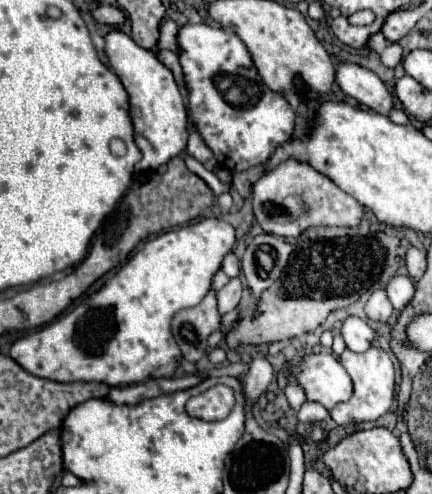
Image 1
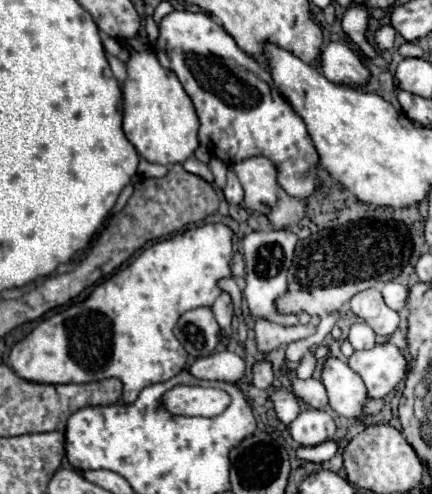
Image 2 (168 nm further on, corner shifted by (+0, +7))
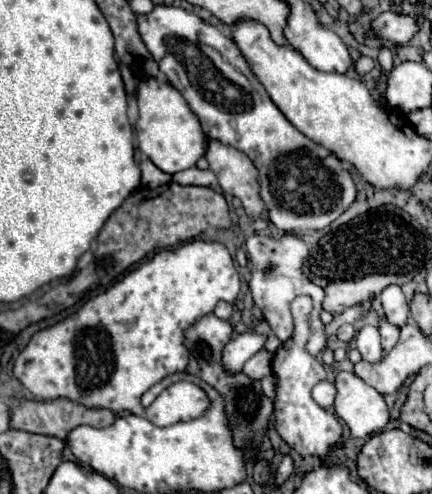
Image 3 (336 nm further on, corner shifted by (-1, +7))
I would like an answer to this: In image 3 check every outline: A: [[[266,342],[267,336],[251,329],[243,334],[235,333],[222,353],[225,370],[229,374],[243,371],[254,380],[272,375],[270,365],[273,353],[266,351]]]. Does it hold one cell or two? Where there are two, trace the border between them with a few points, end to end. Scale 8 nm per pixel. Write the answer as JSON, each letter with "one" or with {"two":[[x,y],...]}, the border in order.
{"A":{"two":[[265,351],[262,350],[253,355],[242,366],[242,370]]}}

